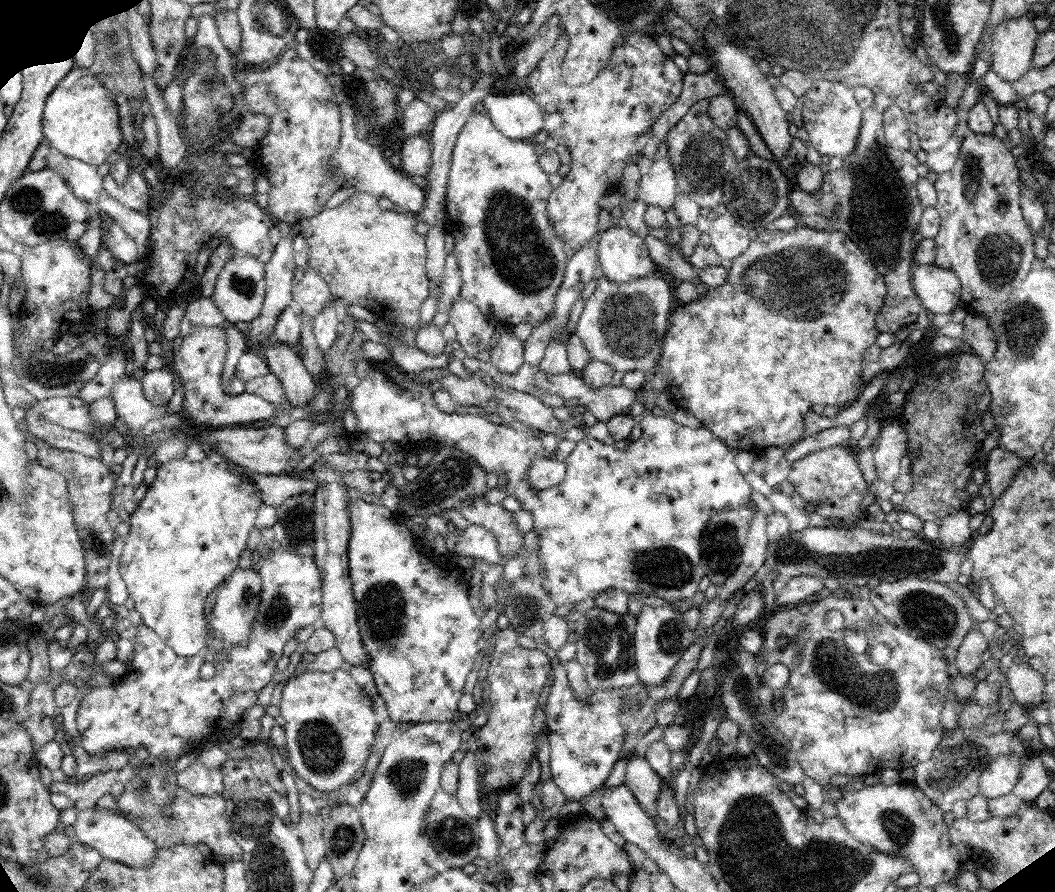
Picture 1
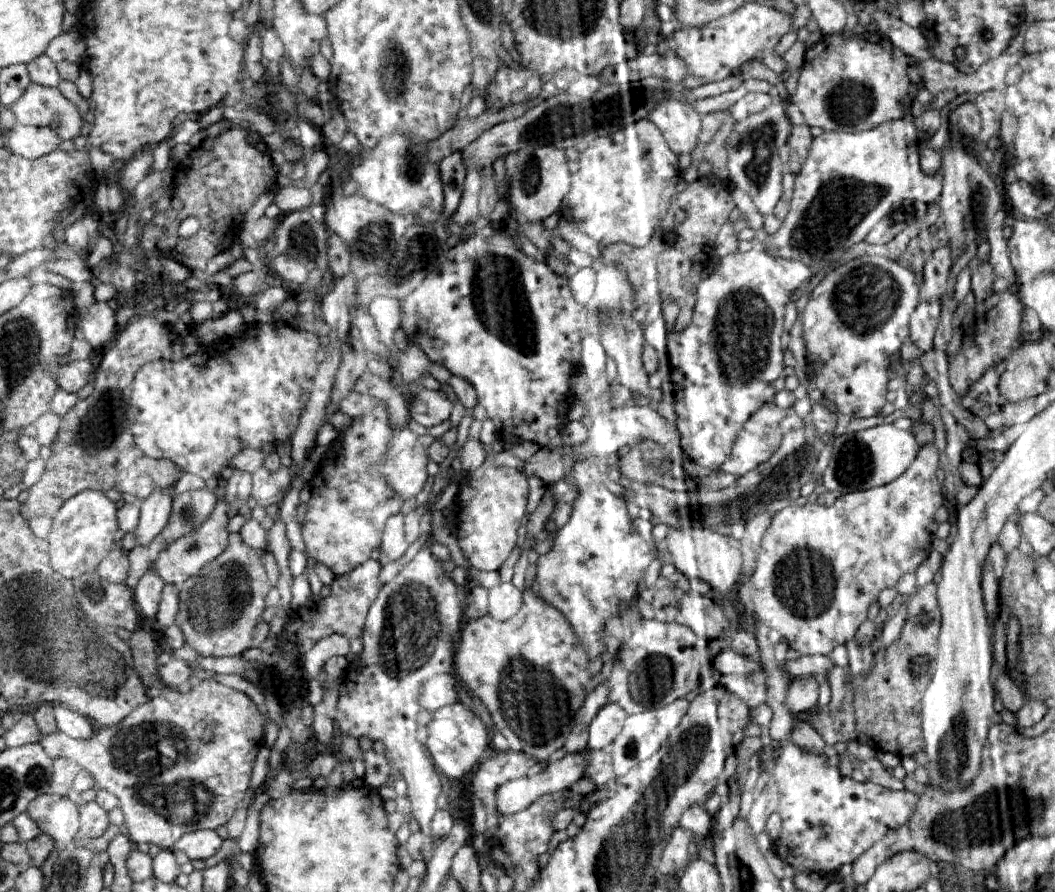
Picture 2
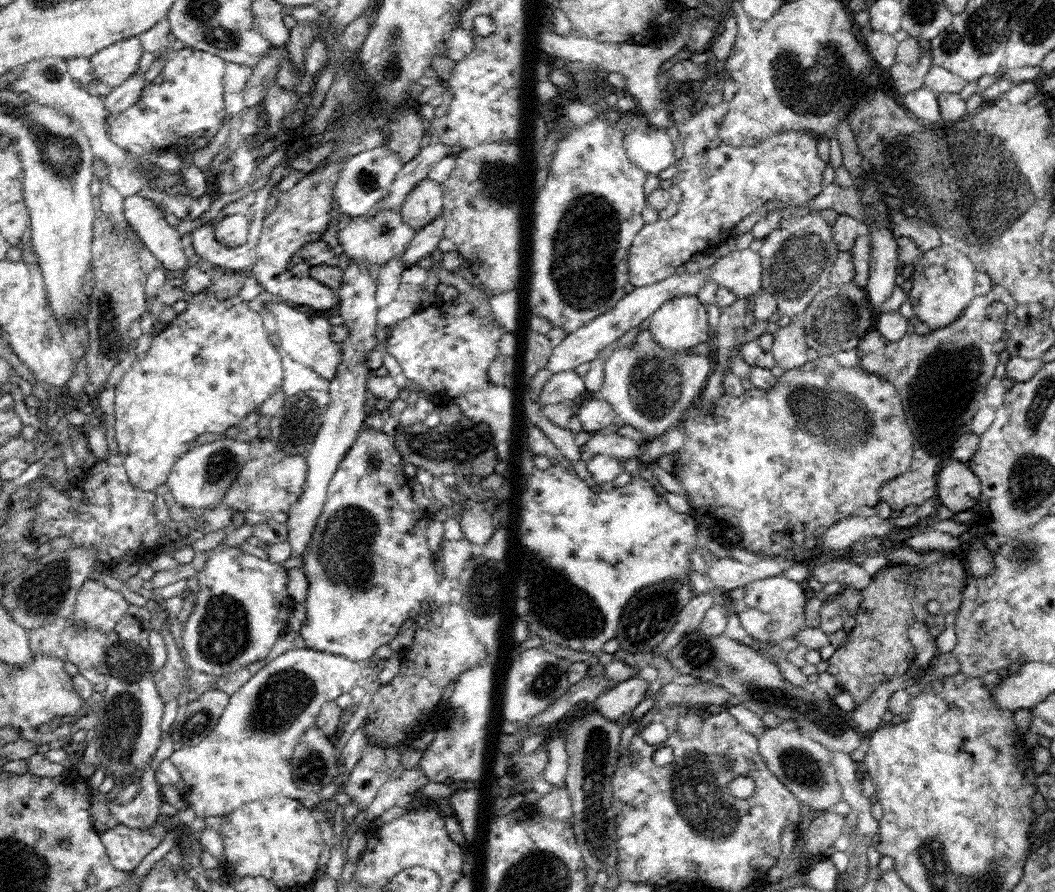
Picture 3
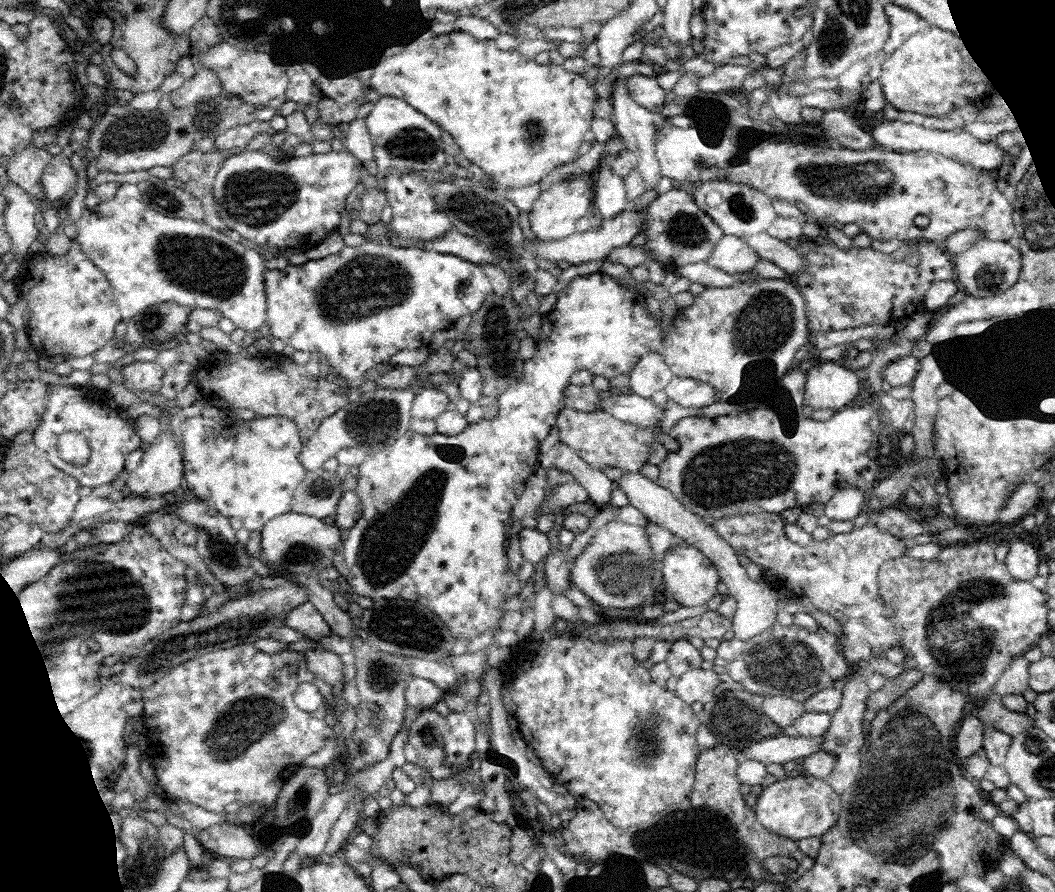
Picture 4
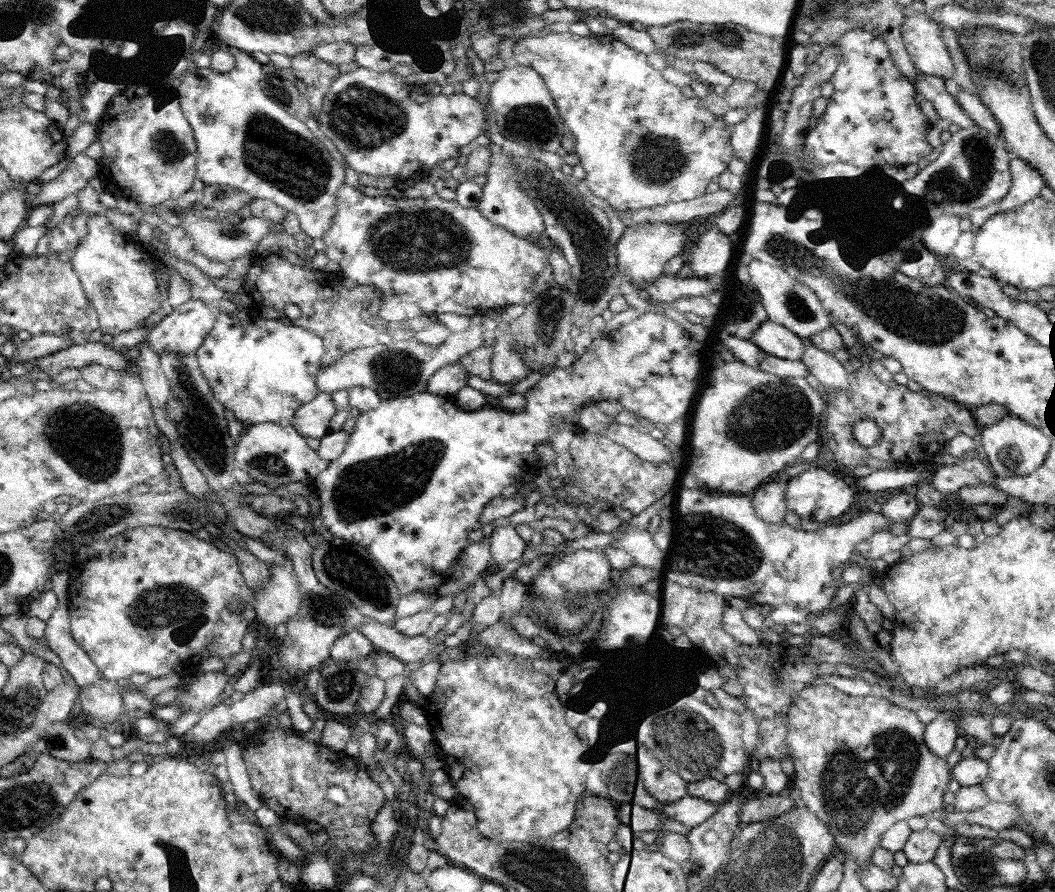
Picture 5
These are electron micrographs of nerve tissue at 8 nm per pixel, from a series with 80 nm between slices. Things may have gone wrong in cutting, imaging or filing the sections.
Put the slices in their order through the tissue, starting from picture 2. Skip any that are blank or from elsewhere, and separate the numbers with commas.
2, 5, 4, 3, 1

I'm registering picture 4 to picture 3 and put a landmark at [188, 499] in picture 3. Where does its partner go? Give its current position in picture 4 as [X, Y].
[379, 124]

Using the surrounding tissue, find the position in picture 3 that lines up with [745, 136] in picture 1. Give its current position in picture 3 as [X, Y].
[851, 262]

